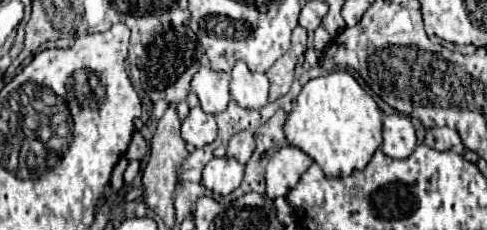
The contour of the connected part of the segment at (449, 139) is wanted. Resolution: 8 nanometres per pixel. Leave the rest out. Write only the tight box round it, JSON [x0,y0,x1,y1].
[424,128,466,154]

